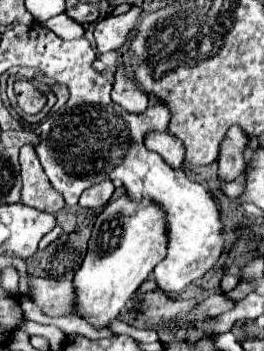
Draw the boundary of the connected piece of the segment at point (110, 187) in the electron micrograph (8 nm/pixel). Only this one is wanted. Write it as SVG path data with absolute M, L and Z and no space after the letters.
M104 180L96 186L90 186L82 192L80 206L84 206L84 208L102 208L110 200L112 192L114 192L114 184L110 180Z

